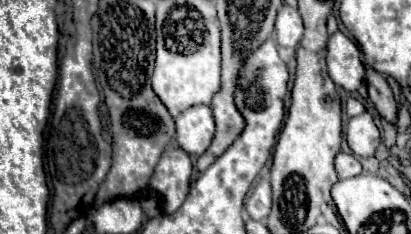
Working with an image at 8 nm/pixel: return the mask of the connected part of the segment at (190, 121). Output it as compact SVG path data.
M192 106L176 118L176 142L190 156L202 156L214 138L210 106Z

